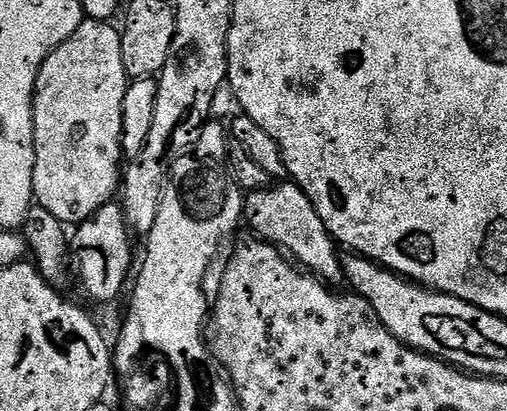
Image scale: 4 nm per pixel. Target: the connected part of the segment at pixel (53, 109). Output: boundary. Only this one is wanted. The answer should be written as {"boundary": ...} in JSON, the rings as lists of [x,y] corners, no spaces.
{"boundary":[[[85,18],[82,25],[78,25],[78,29],[74,29],[74,33],[70,33],[70,37],[66,37],[66,41],[62,41],[54,49],[54,53],[50,53],[50,57],[46,57],[46,61],[42,65],[42,69],[38,73],[38,81],[36,82],[36,92],[34,93],[34,101],[32,108],[34,109],[34,169],[32,170],[32,197],[33,200],[42,209],[46,209],[46,213],[54,213],[54,217],[58,217],[58,221],[65,225],[79,225],[91,217],[98,209],[102,209],[102,205],[113,202],[115,193],[122,183],[122,100],[126,98],[126,89],[130,82],[126,73],[126,65],[122,65],[122,41],[120,40],[120,31],[112,28],[111,22],[103,23],[97,19]]]}

